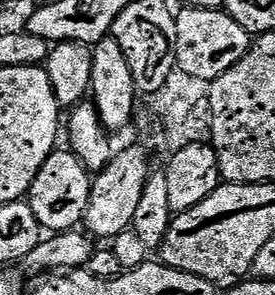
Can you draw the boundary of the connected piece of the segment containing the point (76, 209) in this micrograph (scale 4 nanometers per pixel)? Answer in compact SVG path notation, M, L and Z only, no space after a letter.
M58 148L45 161L44 168L29 190L27 201L39 224L46 231L69 232L84 223L85 215L89 213L93 201L94 185L90 170L77 159L72 149Z

